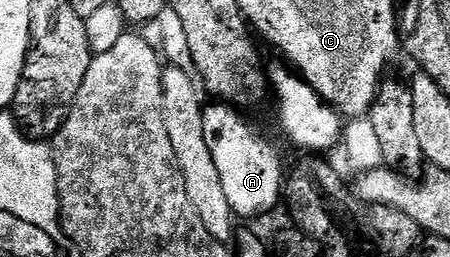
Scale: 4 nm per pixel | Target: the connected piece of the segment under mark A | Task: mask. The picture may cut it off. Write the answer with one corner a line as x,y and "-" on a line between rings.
210,103
203,108
204,115
204,139
208,142
208,151
212,154
212,160
216,163
216,172
220,175
220,184
224,187
224,196
228,199
228,207
234,212
235,218
242,219
242,217
258,217
261,213
270,213
274,209
274,204
280,201
284,193
284,169
282,173
282,157
241,117
237,108
231,107
225,103

